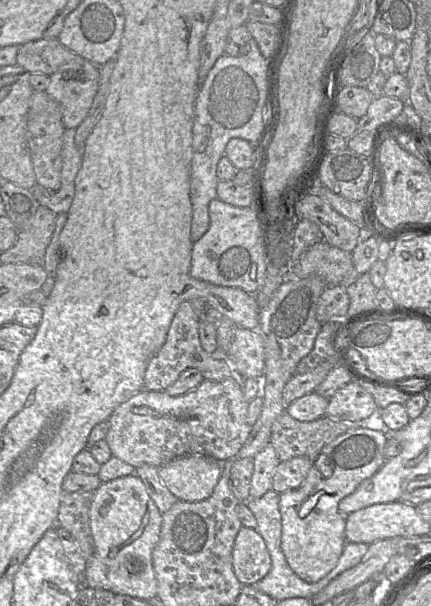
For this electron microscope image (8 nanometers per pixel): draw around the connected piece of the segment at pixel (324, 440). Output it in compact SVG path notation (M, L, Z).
M285 411L273 423L269 443L280 461L307 456L313 463L324 446L344 433L367 426L366 422L334 421L327 416L302 422Z

